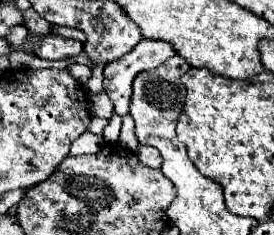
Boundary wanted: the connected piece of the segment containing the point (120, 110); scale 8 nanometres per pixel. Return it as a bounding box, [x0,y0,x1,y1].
[103,39,175,115]

